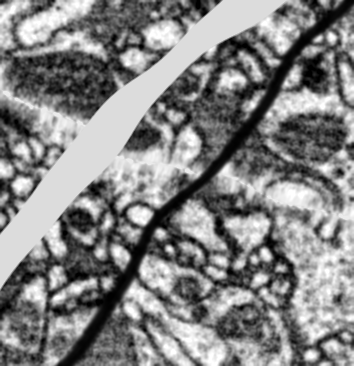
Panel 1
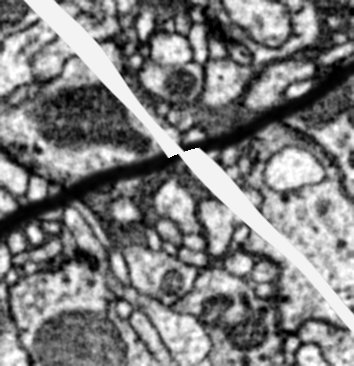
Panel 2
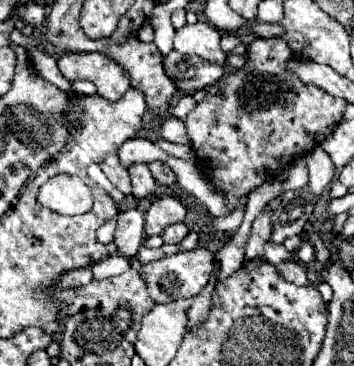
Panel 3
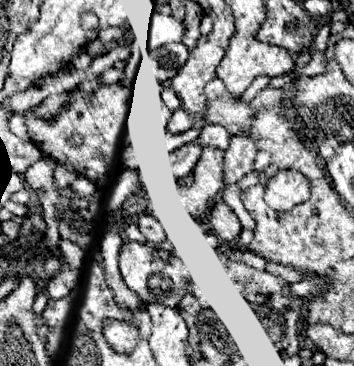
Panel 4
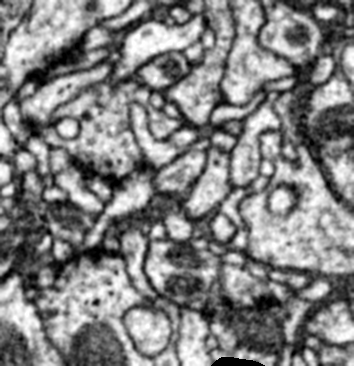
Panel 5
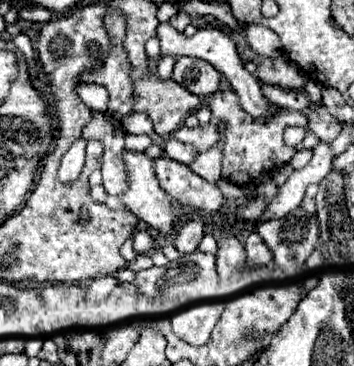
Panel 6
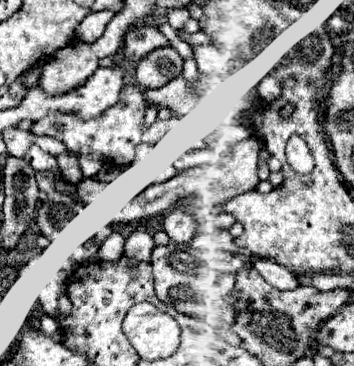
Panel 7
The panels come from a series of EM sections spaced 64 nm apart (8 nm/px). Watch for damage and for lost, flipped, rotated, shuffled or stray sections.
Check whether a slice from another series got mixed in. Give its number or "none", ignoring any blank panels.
none

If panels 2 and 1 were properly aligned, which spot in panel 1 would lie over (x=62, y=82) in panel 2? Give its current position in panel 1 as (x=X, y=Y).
(x=52, y=52)

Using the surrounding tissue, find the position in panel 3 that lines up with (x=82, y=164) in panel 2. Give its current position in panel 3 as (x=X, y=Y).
(x=274, y=138)

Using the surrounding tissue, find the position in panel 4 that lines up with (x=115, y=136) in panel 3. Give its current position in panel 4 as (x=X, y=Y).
(x=233, y=126)

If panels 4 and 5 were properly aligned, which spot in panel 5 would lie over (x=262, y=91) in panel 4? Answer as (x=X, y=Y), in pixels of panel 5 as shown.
(x=265, y=100)

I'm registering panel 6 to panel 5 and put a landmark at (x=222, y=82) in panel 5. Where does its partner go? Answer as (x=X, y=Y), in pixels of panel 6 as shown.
(x=139, y=90)

